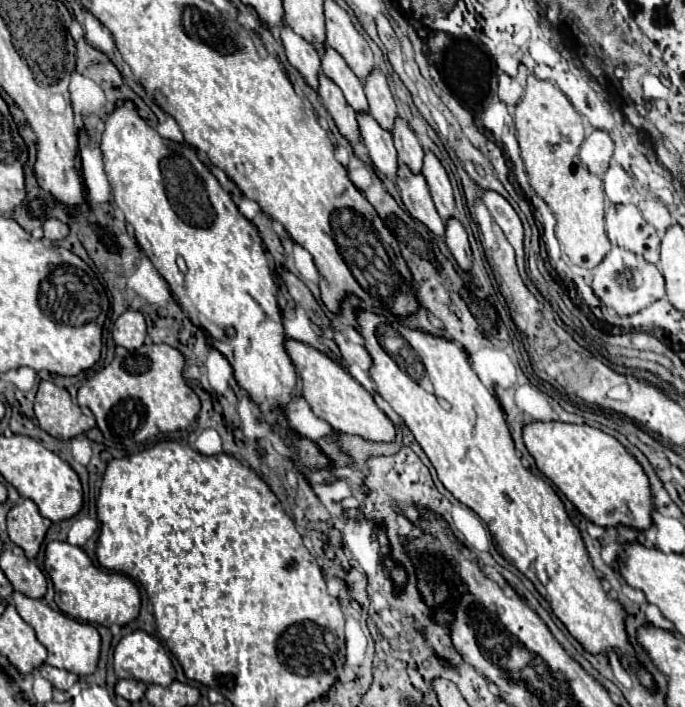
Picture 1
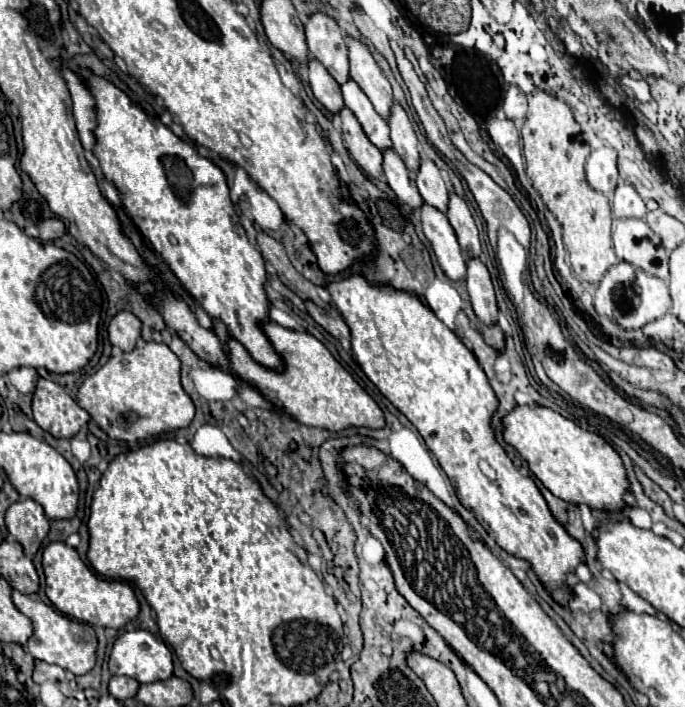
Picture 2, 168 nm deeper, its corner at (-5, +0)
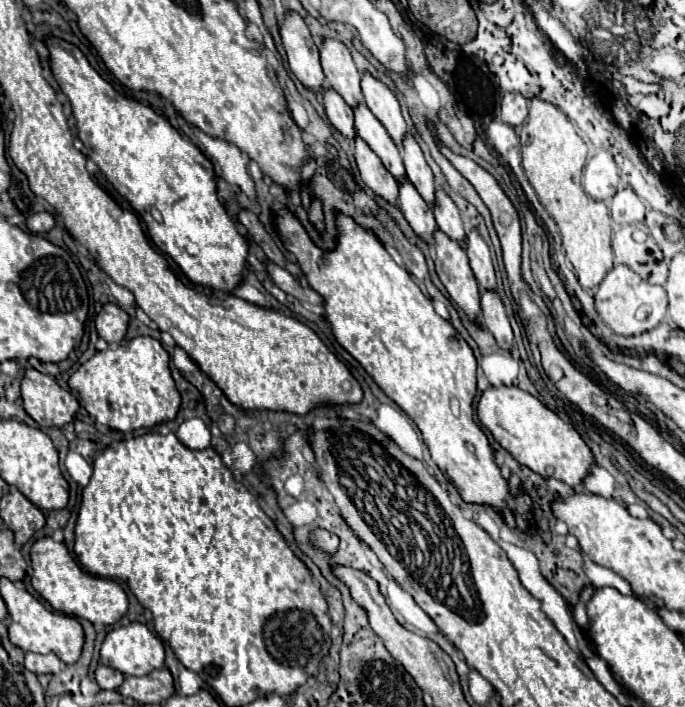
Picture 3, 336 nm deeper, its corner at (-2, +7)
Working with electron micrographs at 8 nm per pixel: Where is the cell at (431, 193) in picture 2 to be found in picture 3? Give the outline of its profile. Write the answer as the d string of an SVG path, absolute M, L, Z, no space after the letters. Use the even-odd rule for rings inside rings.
M440 188L436 190L436 208L434 208L434 216L438 222L438 228L456 242L464 242L466 240L466 230L464 230L464 220L456 208L456 204L450 200L450 196L446 192L442 192Z

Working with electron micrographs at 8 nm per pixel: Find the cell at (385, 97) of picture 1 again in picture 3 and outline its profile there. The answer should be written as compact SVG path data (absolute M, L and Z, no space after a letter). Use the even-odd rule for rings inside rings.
M408 134L408 140L404 140L402 160L404 160L404 166L406 166L408 180L418 190L418 194L426 200L426 204L430 208L434 208L434 188L436 188L434 186L434 176L432 176L432 170L426 164L426 160L422 156L422 150L416 144L412 134Z

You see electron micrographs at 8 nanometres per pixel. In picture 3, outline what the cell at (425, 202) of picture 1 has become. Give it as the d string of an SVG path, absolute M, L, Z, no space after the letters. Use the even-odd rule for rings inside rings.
M440 230L434 236L436 242L436 272L440 282L448 290L450 298L466 312L472 322L480 318L480 286L464 256L464 248L454 240L448 240Z

